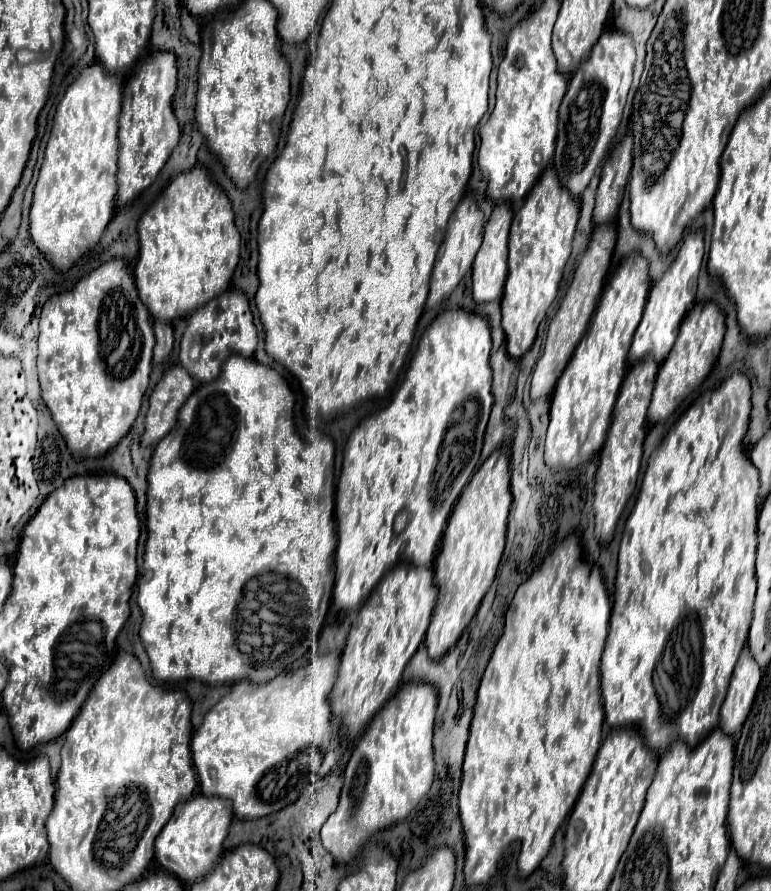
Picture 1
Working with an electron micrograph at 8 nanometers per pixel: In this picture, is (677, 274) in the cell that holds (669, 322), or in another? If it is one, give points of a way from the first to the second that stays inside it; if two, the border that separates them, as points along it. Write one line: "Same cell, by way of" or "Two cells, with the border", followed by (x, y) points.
Same cell, by way of (670, 298)

